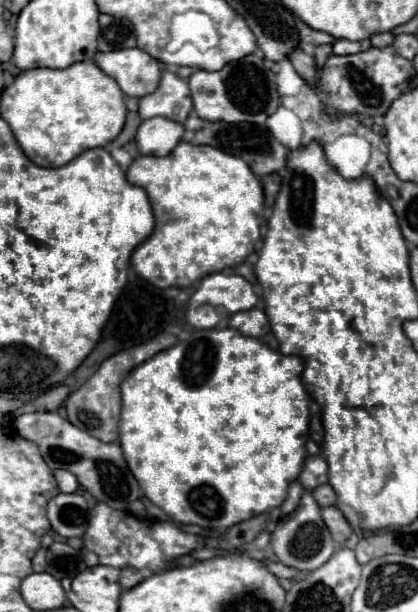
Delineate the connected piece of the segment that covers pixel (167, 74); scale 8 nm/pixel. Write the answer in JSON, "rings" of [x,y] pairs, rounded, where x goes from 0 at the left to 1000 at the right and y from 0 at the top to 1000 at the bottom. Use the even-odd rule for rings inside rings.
{"rings":[[[390,108],[380,144],[366,154],[352,154],[333,163],[333,186],[342,196],[395,190],[419,199],[443,199],[462,176],[452,137],[428,127],[414,114]]]}

